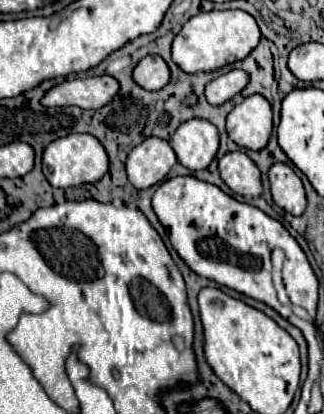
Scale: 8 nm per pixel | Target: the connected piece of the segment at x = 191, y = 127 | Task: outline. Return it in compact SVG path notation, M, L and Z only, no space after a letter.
M190 119L174 131L170 145L186 169L206 169L218 151L218 131L210 121Z

